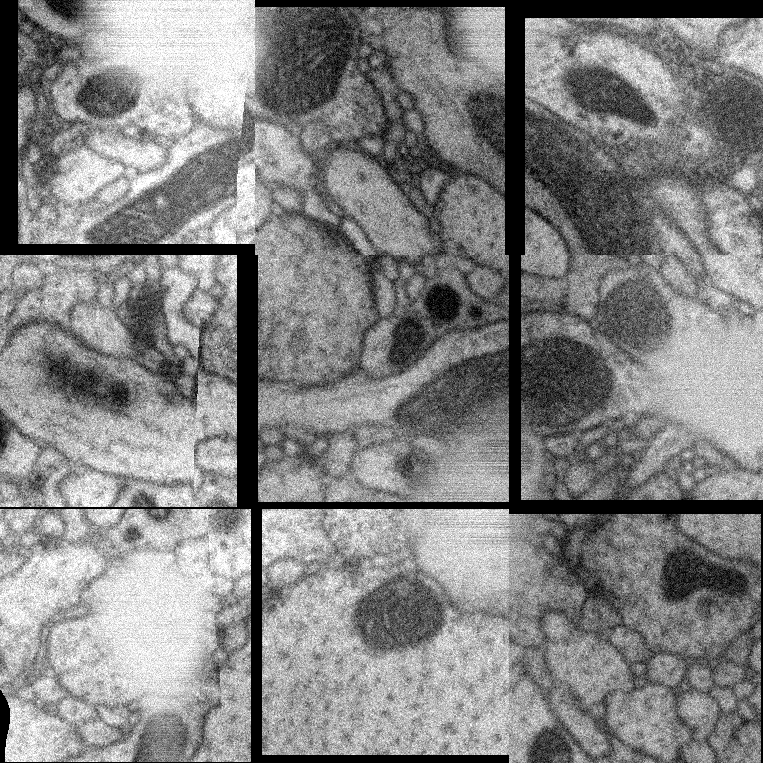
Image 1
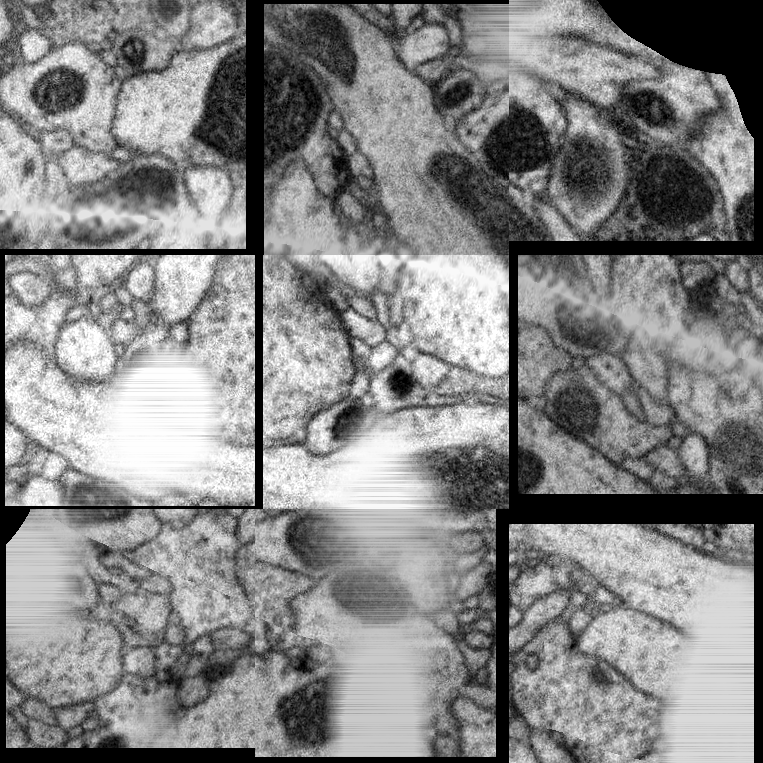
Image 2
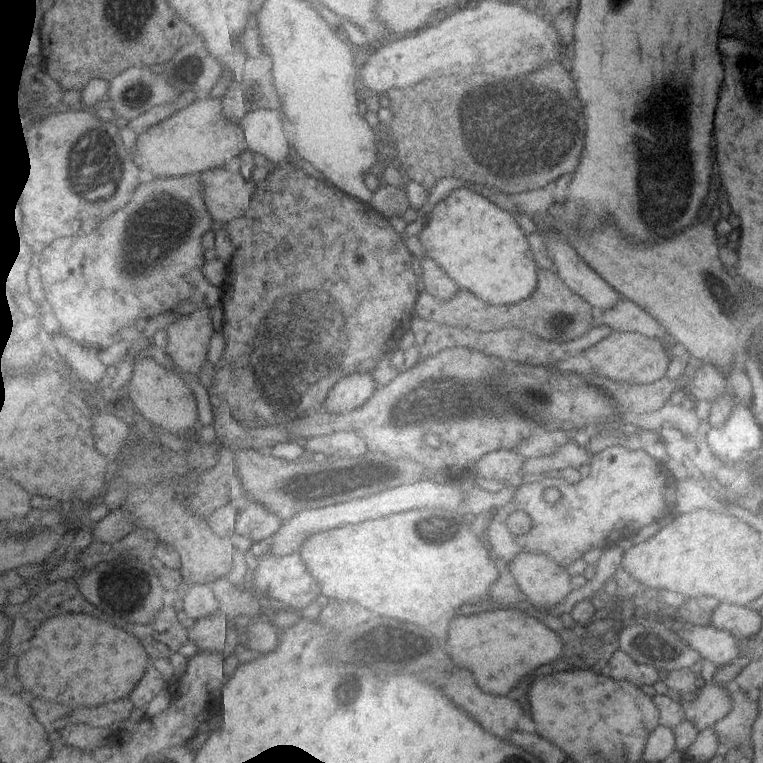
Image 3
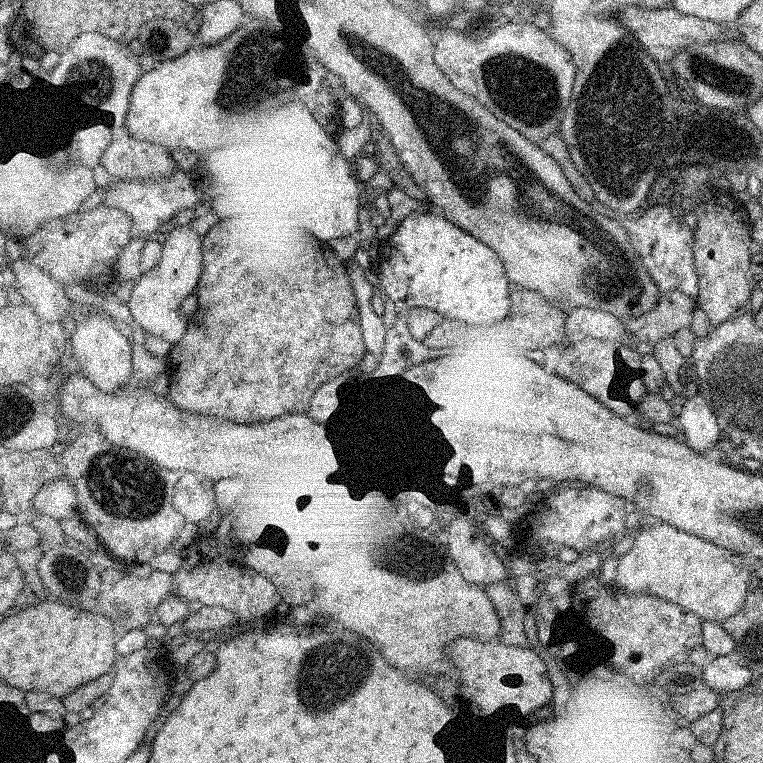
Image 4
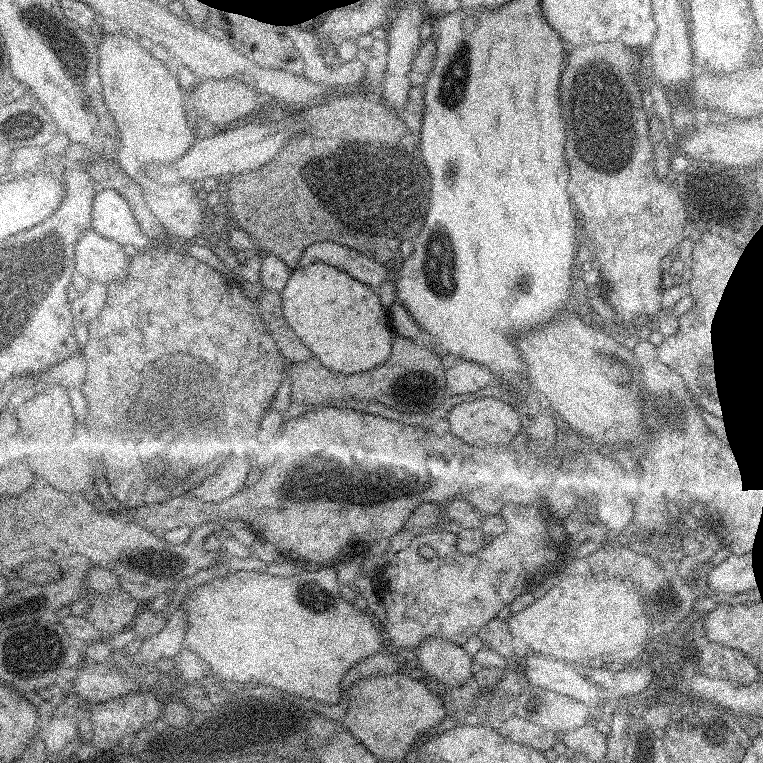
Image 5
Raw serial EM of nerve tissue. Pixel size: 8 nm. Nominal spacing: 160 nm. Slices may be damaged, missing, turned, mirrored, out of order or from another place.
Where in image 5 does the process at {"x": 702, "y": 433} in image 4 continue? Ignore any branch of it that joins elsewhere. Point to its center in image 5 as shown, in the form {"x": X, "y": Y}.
{"x": 614, "y": 511}

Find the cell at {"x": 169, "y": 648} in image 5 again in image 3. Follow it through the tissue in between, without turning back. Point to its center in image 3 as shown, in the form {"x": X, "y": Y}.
{"x": 424, "y": 495}

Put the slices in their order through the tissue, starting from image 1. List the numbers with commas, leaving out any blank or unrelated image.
1, 2, 4, 3, 5

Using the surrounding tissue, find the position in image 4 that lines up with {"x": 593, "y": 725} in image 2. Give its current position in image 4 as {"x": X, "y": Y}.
{"x": 646, "y": 643}

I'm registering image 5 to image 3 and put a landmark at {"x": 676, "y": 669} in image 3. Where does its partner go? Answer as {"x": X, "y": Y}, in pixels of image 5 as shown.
{"x": 581, "y": 724}

